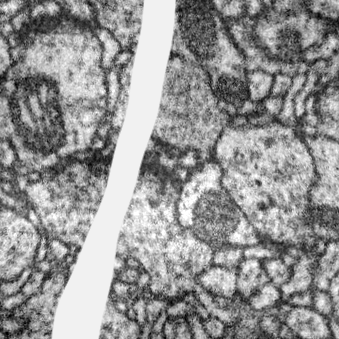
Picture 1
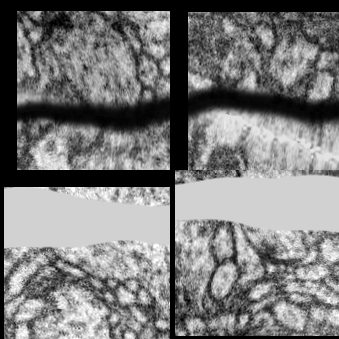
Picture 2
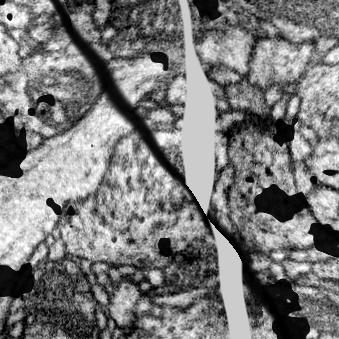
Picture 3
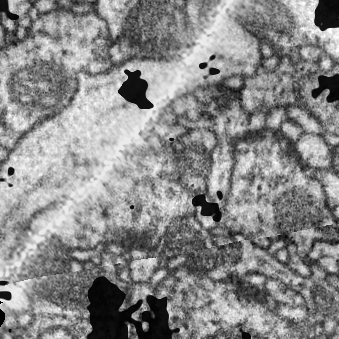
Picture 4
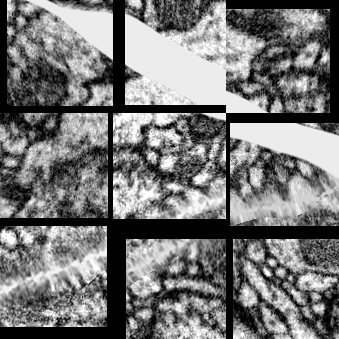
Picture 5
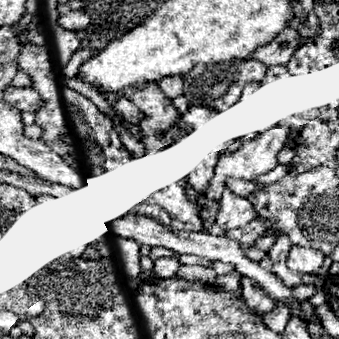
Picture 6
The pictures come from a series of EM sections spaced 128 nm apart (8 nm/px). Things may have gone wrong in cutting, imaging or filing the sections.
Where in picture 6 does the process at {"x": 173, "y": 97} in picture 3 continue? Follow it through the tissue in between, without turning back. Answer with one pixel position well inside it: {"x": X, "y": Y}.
{"x": 128, "y": 110}

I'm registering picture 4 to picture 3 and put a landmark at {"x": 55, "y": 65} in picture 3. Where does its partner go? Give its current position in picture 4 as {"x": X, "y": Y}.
{"x": 32, "y": 63}

